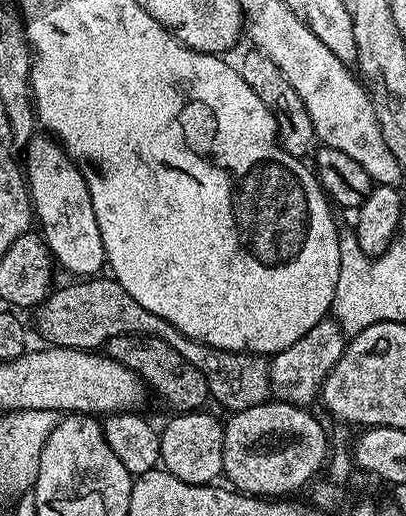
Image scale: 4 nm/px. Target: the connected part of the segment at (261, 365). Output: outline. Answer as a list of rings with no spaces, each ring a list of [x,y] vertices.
[[[85,278],[66,288],[58,287],[50,291],[44,304],[40,305],[37,316],[37,328],[46,336],[50,345],[58,348],[100,349],[111,338],[132,334],[135,336],[158,336],[167,346],[179,350],[203,378],[209,383],[209,394],[218,400],[230,413],[247,410],[251,406],[264,404],[271,396],[271,378],[269,360],[260,354],[251,352],[232,352],[207,346],[202,340],[193,340],[185,336],[171,322],[151,314],[147,306],[139,306],[127,290],[112,278]]]

